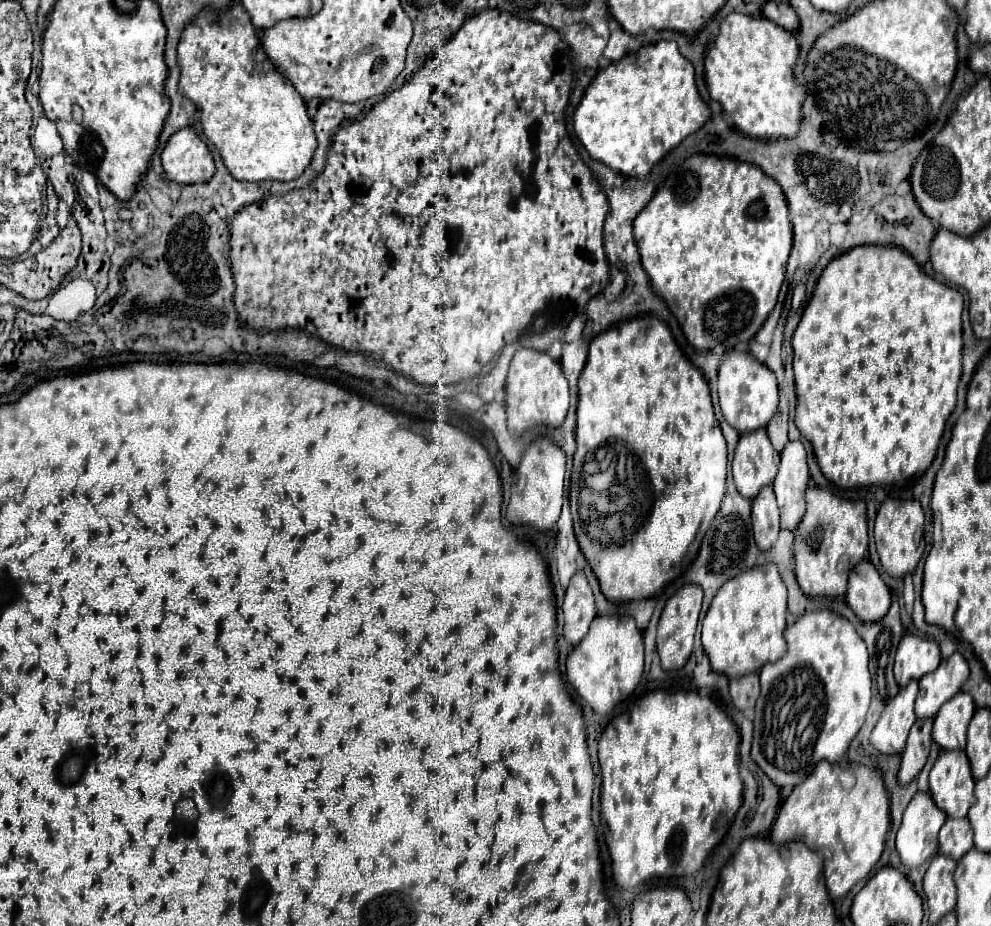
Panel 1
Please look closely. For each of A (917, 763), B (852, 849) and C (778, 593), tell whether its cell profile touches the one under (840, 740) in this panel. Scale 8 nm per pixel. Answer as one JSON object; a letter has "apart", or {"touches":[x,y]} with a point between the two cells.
{"A":"apart","B":{"touches":[814,768]},"C":{"touches":[782,656]}}

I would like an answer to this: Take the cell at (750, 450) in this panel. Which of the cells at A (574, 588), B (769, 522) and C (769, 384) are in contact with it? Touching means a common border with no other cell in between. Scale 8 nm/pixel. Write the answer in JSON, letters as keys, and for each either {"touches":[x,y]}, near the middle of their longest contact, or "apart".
{"A":"apart","B":{"touches":[761,490]},"C":{"touches":[752,430]}}

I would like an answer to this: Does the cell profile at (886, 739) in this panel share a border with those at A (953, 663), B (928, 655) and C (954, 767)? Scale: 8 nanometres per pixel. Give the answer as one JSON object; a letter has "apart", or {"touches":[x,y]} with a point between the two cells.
{"A":{"touches":[915,701]},"B":{"touches":[909,681]},"C":"apart"}

